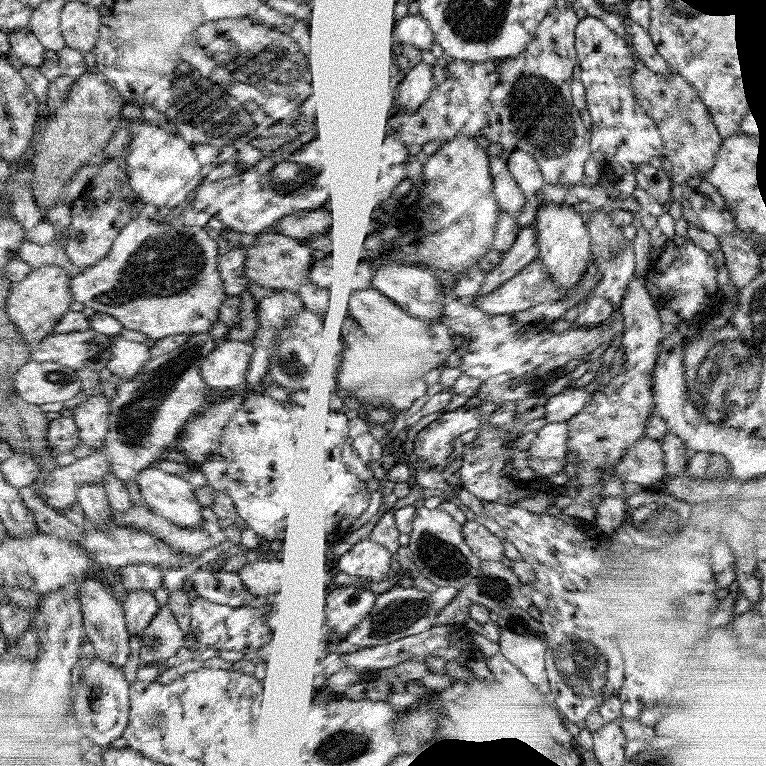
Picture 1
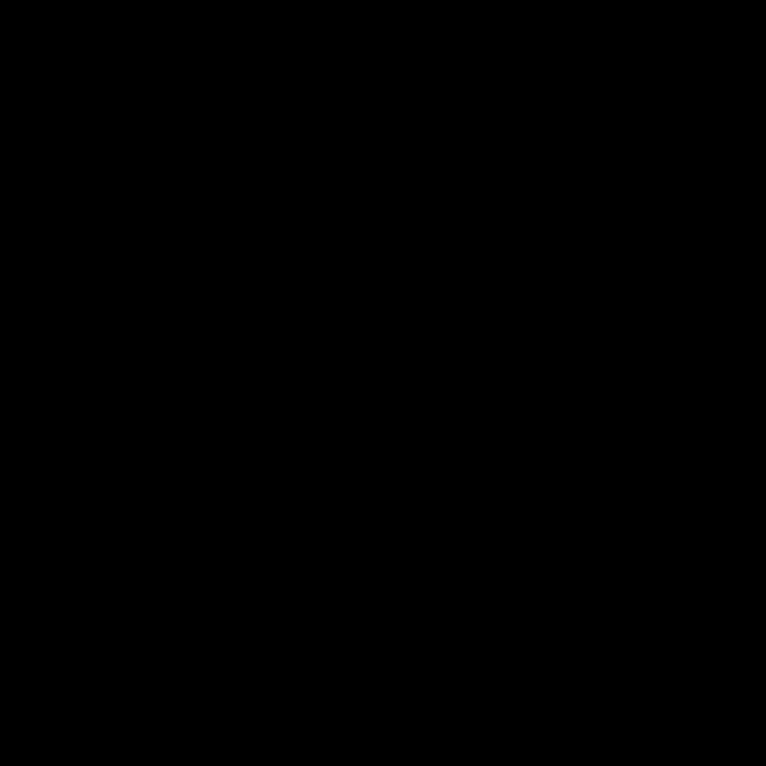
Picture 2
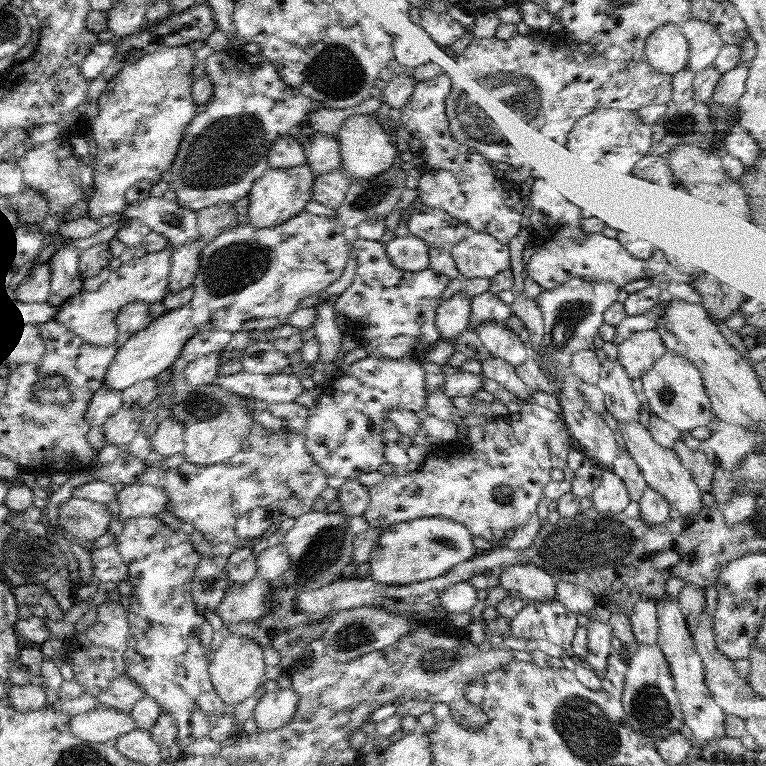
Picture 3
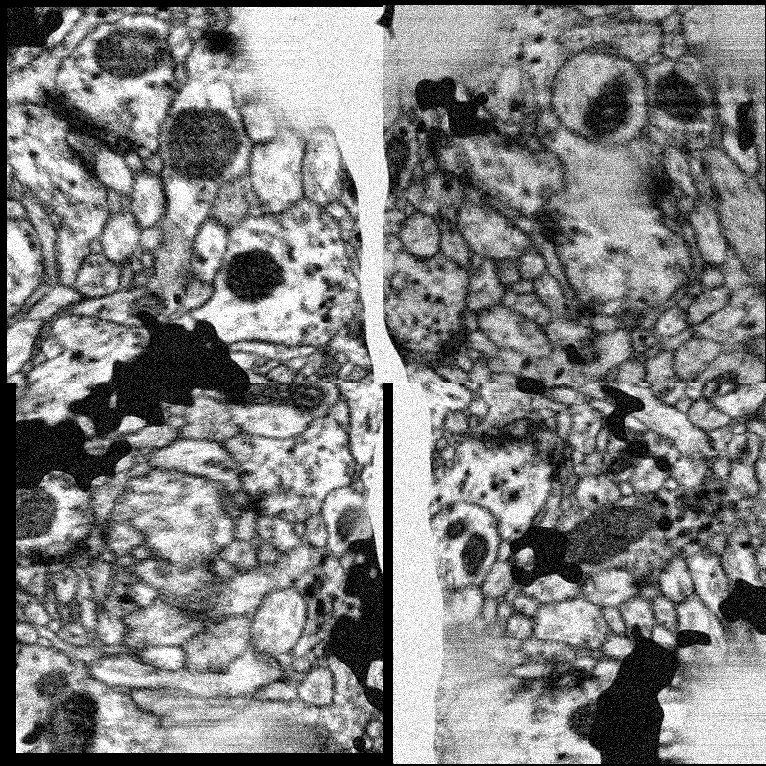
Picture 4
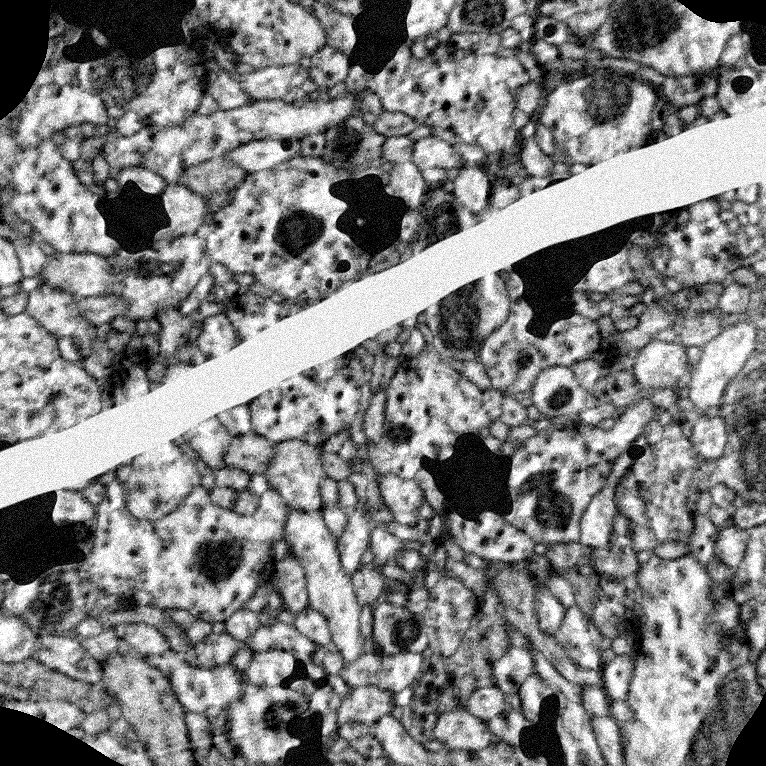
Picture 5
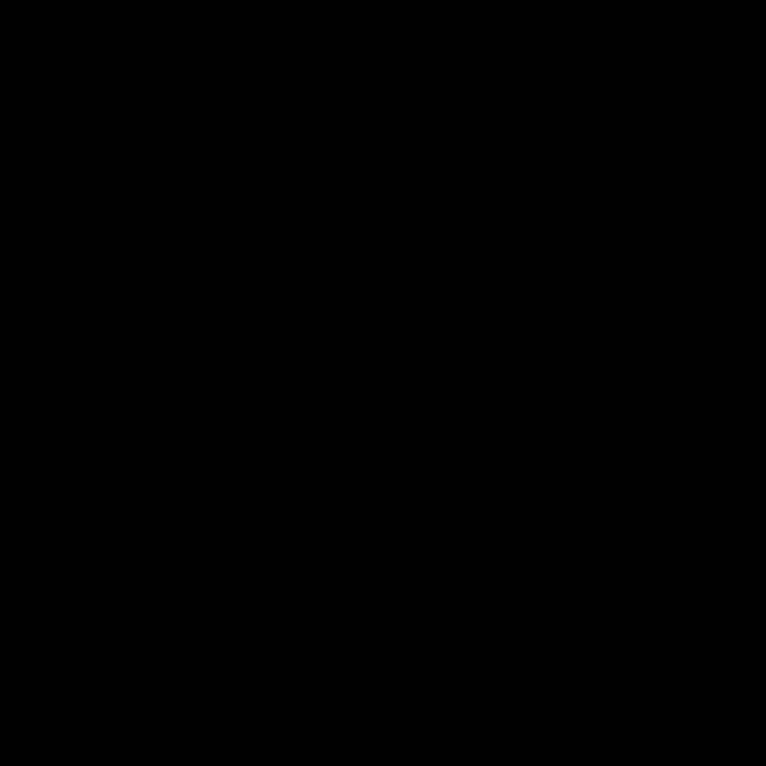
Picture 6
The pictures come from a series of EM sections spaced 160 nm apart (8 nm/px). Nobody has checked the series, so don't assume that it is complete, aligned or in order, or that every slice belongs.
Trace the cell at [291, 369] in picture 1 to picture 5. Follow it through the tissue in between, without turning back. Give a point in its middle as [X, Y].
[203, 558]

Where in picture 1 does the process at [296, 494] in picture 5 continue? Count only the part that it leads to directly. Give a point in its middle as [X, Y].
[227, 369]

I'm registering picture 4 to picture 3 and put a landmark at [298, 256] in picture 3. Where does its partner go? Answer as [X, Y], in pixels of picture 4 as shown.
[308, 268]

